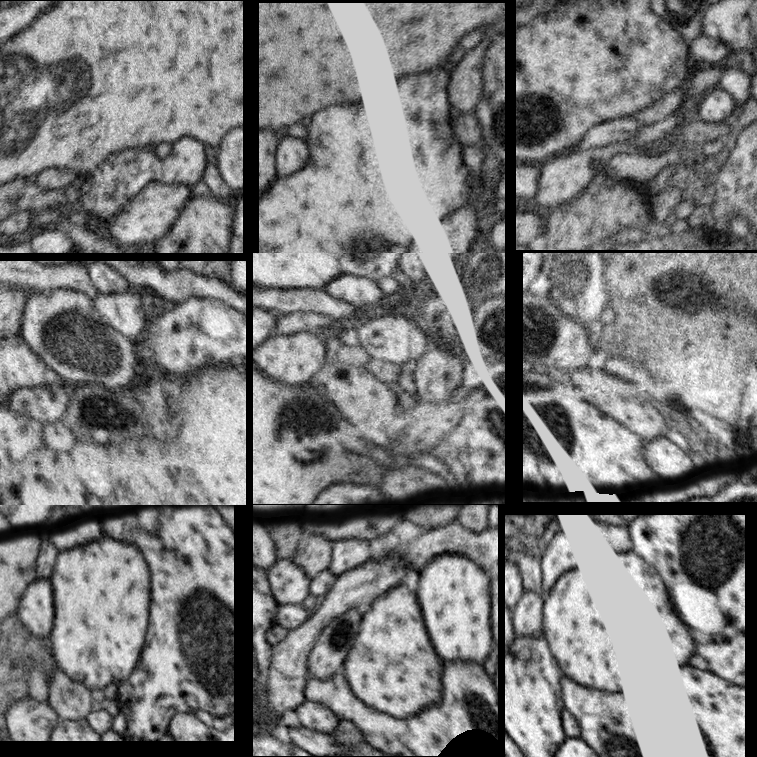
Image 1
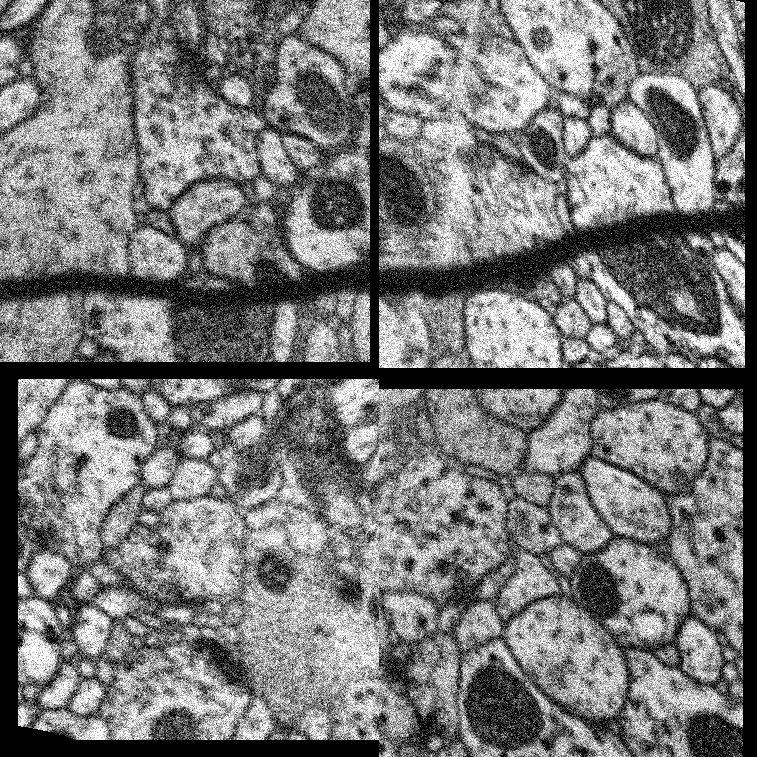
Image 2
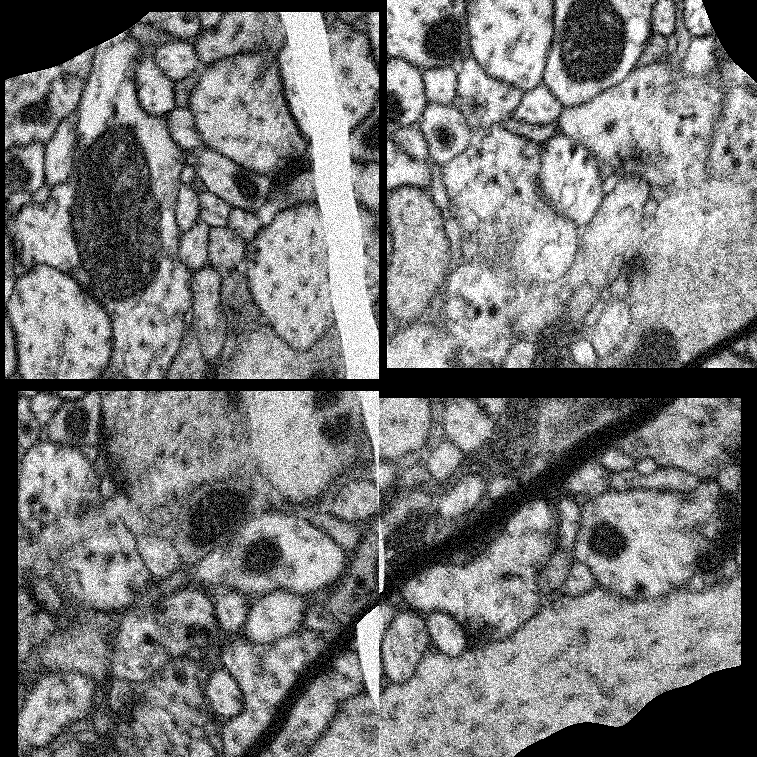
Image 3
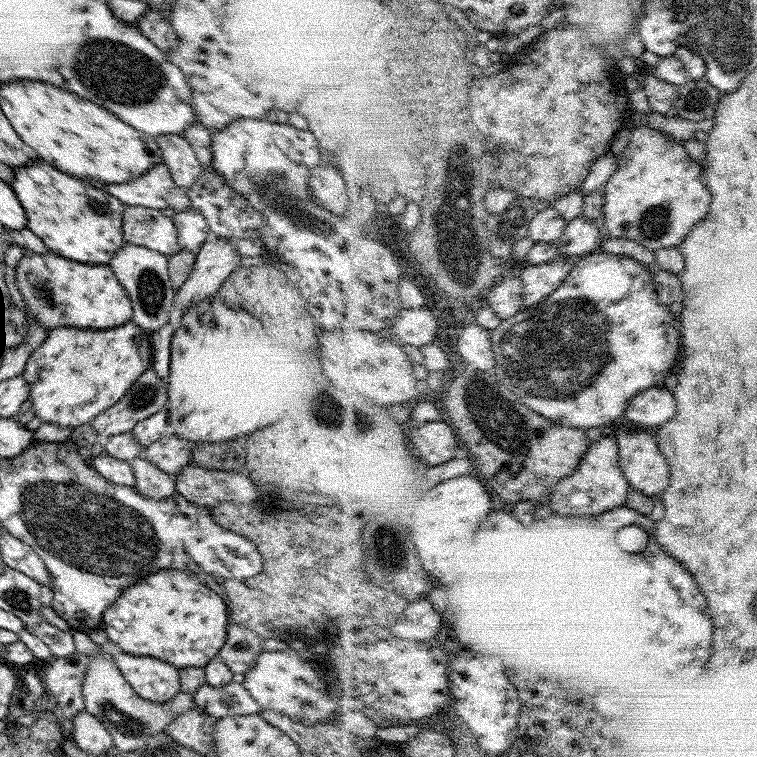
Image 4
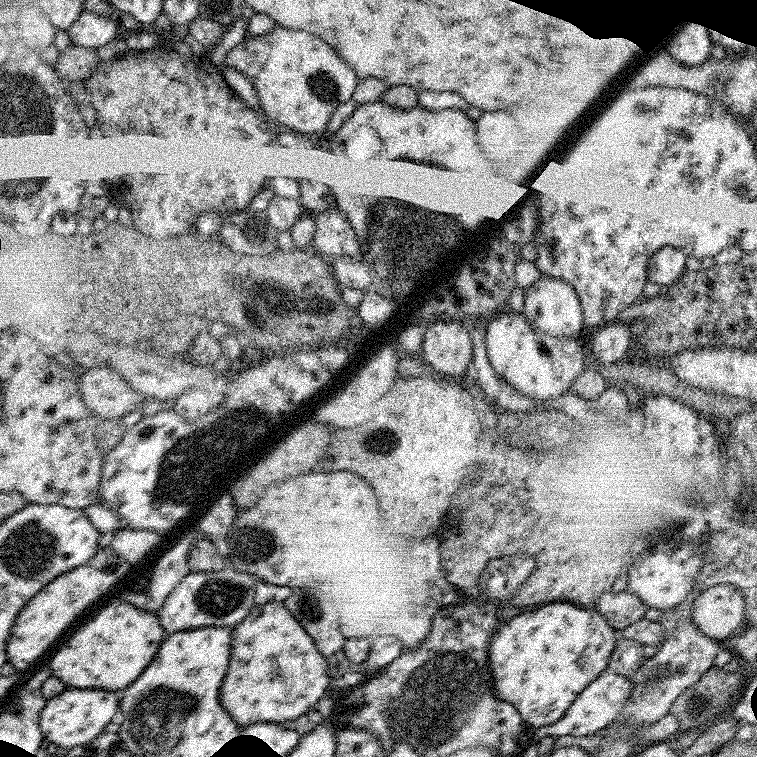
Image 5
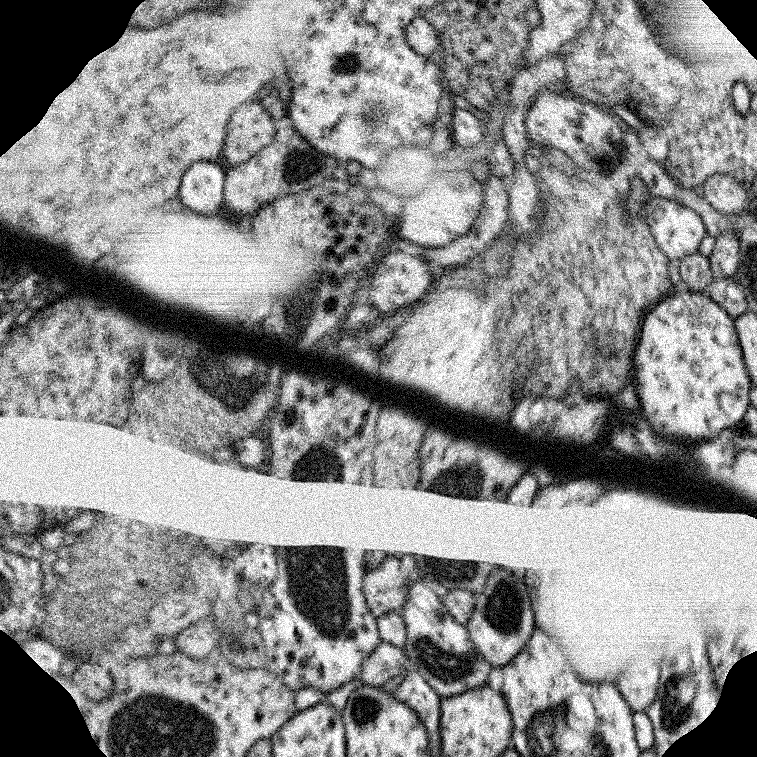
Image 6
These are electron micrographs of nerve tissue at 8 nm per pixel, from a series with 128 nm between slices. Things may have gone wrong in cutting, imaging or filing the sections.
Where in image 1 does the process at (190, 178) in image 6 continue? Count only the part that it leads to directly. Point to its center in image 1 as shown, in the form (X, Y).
(291, 151)

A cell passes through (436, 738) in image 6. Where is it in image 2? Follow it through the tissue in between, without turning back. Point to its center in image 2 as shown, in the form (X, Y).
(531, 578)

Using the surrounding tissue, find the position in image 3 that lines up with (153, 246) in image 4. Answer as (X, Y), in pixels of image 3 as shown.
(423, 98)

